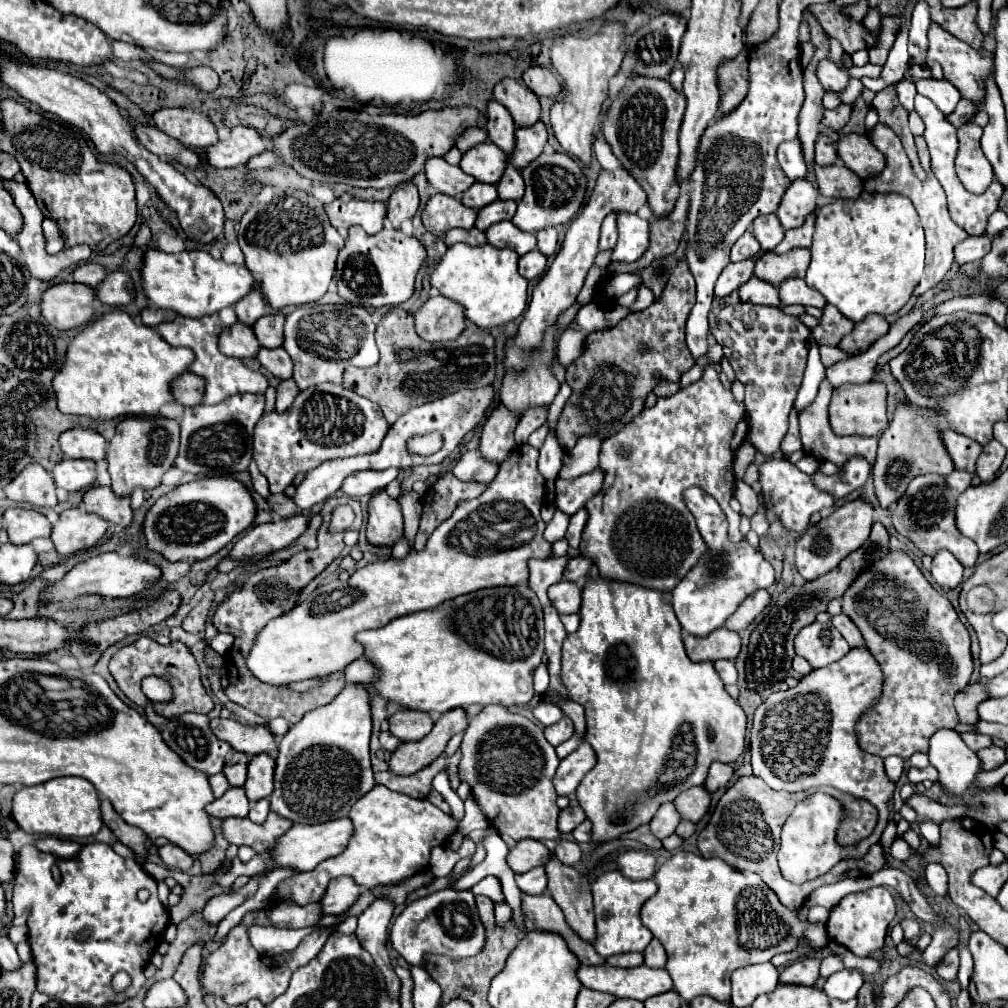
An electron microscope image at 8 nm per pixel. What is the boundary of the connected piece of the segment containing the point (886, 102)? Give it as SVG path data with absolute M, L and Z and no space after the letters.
M892 86L884 88L882 92L876 94L874 102L872 102L872 108L878 112L878 120L880 124L886 124L890 126L896 136L902 140L902 146L910 158L910 164L912 164L912 170L916 174L918 180L926 180L926 172L922 170L920 166L920 160L916 156L916 146L914 146L914 136L908 128L908 110L904 110L904 106L898 102L898 96L896 96L896 90Z

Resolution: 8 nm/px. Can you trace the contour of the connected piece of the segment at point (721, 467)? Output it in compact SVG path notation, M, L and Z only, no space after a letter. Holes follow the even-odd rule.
M706 366L702 378L690 386L684 386L680 388L676 394L668 396L668 398L658 398L658 402L652 406L652 408L644 408L636 418L632 418L632 422L628 422L620 432L616 432L614 436L606 438L604 444L602 444L602 452L600 452L600 470L604 472L604 484L602 484L602 490L592 496L584 508L588 510L588 522L586 522L586 528L582 532L582 542L580 542L580 552L588 558L592 558L598 568L600 568L600 574L602 578L612 578L612 580L622 580L622 582L634 582L634 584L640 584L640 586L646 586L646 588L654 588L654 590L660 590L660 592L672 592L676 582L680 582L680 578L684 578L684 574L696 564L696 558L700 558L700 554L704 554L704 540L700 538L700 532L696 528L696 522L690 514L690 510L684 506L682 502L682 490L690 488L690 486L698 486L702 488L704 492L708 492L710 496L716 498L716 502L720 504L726 519L728 522L728 536L732 542L740 542L744 536L740 534L738 536L738 526L740 526L740 514L736 514L730 507L730 500L732 498L732 492L734 492L734 470L732 470L732 462L734 462L734 452L736 448L744 442L744 438L748 436L748 420L746 420L746 408L744 408L744 402L736 402L732 392L726 390L718 378L718 372L714 366ZM622 446L630 446L632 448L632 454L628 458L620 456L620 448Z

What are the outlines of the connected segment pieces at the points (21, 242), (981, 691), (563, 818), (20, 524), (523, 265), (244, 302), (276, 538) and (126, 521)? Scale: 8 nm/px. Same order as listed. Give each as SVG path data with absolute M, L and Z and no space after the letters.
M2 180L2 186L4 186L4 190L10 192L10 196L12 196L16 208L22 212L24 226L22 226L22 230L16 234L16 242L18 242L18 246L20 246L20 250L22 250L22 254L24 254L26 266L28 266L28 270L30 270L30 274L32 274L34 278L50 280L50 278L58 276L62 270L72 268L74 264L80 264L80 262L84 262L84 260L90 260L92 250L90 250L86 244L76 244L76 246L72 246L72 248L64 248L64 250L60 250L58 254L50 256L50 254L46 252L46 248L44 248L44 246L46 246L44 234L42 234L44 214L42 214L42 210L38 208L38 204L34 202L32 192L28 190L28 186L26 186L26 184L20 184L20 182L16 182L16 180Z
M970 684L964 692L960 692L954 702L956 702L956 712L960 716L960 722L964 724L976 724L978 722L978 714L976 714L976 706L984 700L988 700L990 694L986 692L986 688L982 684Z
M568 806L564 810L560 810L560 816L558 816L558 830L562 834L570 834L582 820L586 818L584 810L580 806Z
M8 508L4 512L4 526L12 544L28 544L38 536L50 536L48 518L34 508Z
M532 250L528 254L524 254L518 262L518 272L526 278L526 280L532 280L532 278L538 278L542 276L542 272L546 270L546 256L540 254L540 250Z
M250 290L244 298L240 298L236 304L234 304L234 310L236 310L236 316L240 322L246 322L248 326L252 326L252 322L256 322L256 318L264 316L264 298L258 290Z
M296 514L290 518L280 518L278 522L268 522L252 526L232 548L230 556L236 560L256 556L260 552L276 552L286 548L308 528L308 516Z
M92 486L84 492L84 510L100 514L114 526L126 528L132 522L130 496L116 496L108 486Z

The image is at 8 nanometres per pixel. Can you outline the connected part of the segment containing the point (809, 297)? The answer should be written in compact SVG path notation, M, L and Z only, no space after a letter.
M790 278L780 284L780 300L782 304L804 304L816 306L820 310L826 306L826 298L820 296L820 292L808 288L806 282L800 278Z

